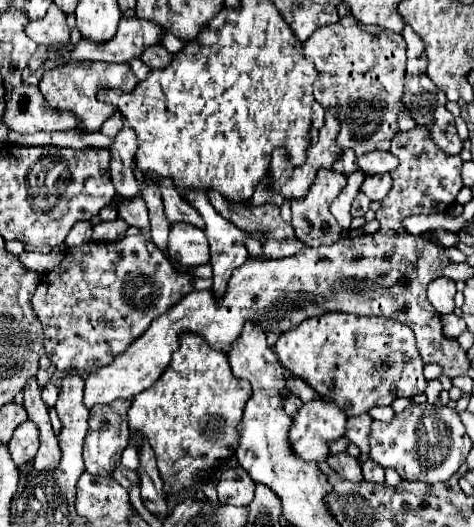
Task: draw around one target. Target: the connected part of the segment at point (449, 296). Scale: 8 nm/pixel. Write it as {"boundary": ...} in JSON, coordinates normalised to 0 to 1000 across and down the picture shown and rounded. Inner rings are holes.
{"boundary":[[[926,528],[926,531],[909,535],[909,543],[901,550],[901,565],[926,596],[951,596],[960,586],[960,573],[956,573],[960,535],[951,528]]]}

